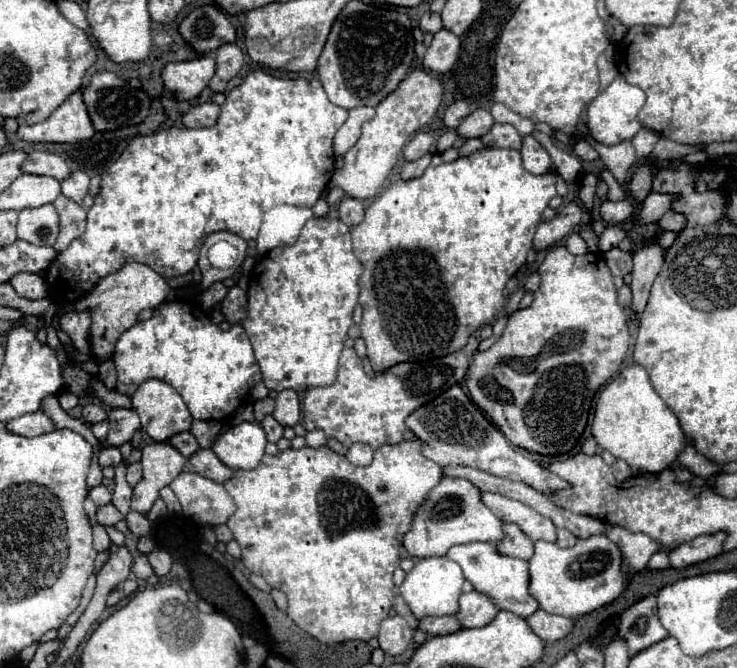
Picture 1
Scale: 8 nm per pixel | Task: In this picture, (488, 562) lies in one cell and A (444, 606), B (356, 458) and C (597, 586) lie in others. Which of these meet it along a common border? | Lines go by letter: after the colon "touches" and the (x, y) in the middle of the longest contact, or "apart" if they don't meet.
A: touches (456, 564)
B: apart
C: touches (528, 587)

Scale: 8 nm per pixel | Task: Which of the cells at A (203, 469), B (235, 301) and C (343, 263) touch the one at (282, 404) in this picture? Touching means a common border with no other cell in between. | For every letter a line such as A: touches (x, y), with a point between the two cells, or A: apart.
A: apart
B: apart
C: touches (292, 390)

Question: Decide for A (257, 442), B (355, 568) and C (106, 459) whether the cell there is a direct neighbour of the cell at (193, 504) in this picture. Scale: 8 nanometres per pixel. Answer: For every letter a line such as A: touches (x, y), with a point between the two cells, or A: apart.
A: apart
B: touches (232, 500)
C: apart

